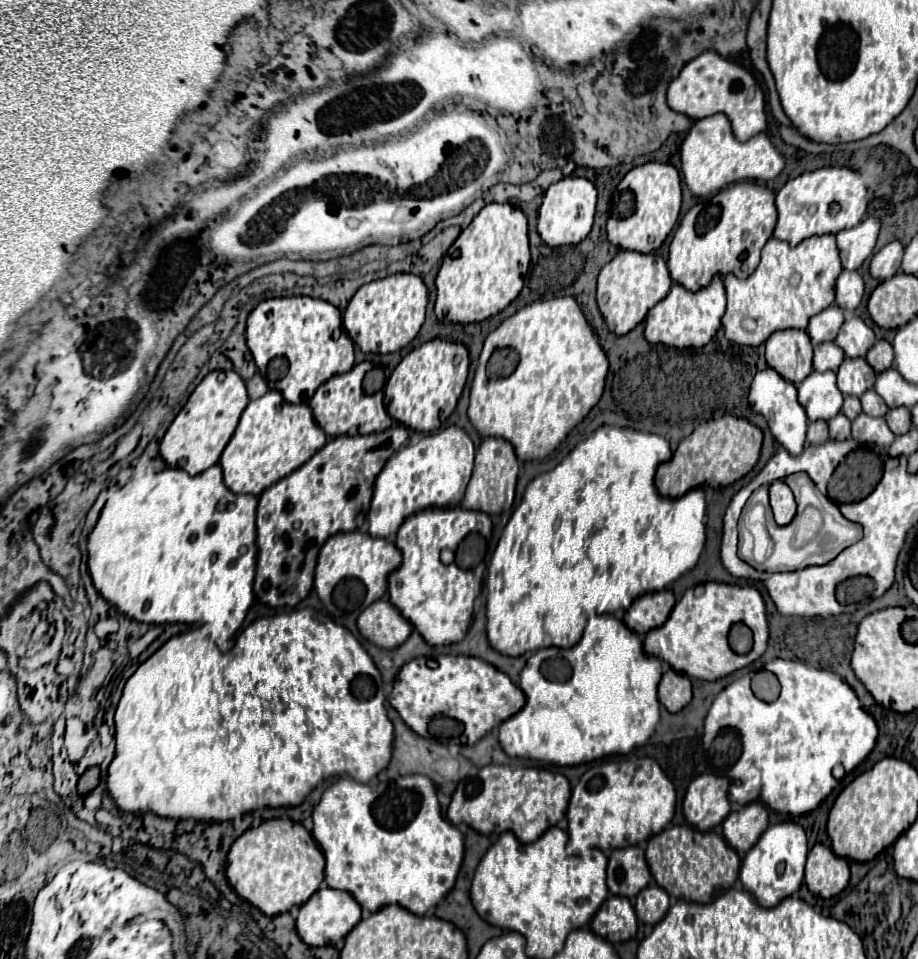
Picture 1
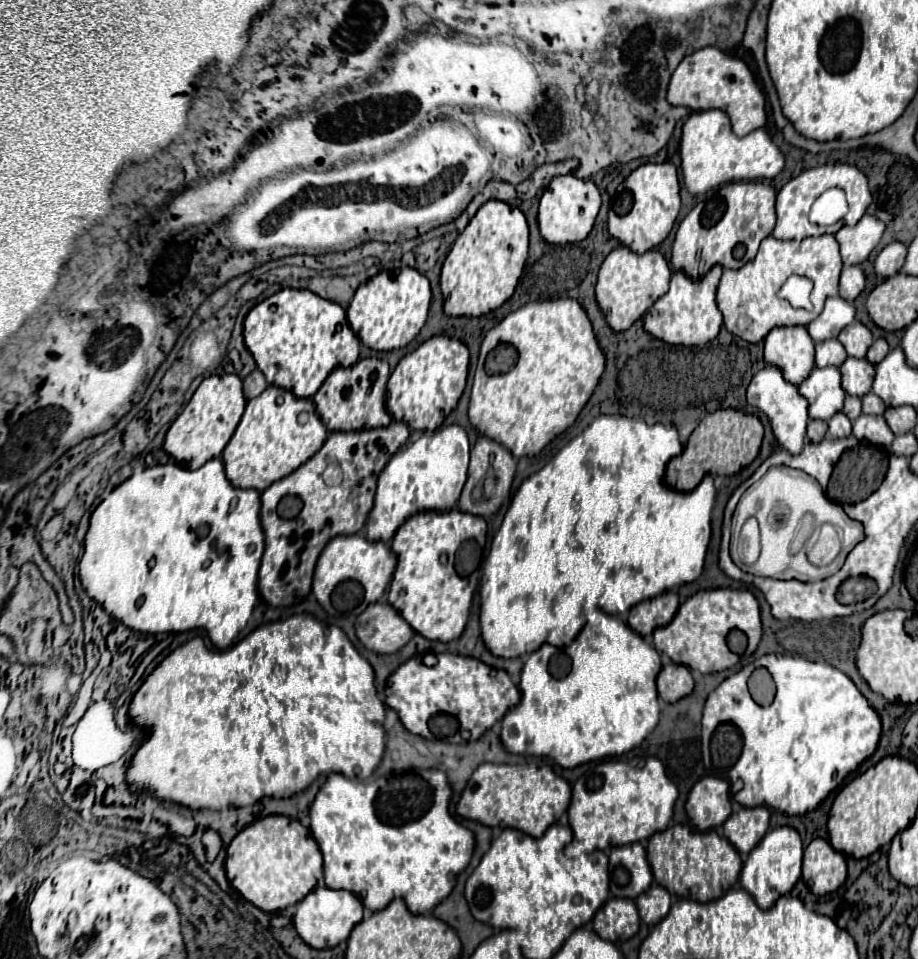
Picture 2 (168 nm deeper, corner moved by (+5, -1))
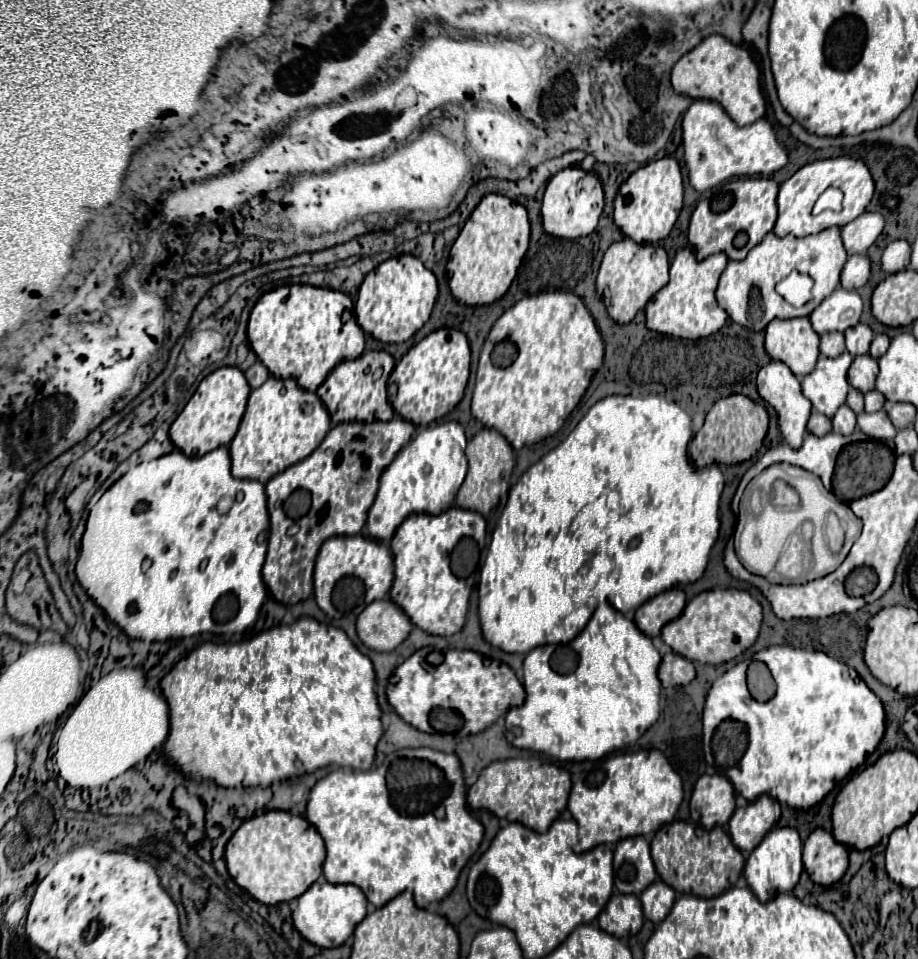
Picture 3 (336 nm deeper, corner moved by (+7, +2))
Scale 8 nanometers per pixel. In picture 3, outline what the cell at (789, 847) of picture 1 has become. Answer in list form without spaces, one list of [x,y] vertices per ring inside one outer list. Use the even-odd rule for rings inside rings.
[[[772,828],[752,850],[744,866],[744,878],[760,902],[768,902],[776,894],[790,892],[798,884],[803,872],[802,849],[803,843],[794,828]]]

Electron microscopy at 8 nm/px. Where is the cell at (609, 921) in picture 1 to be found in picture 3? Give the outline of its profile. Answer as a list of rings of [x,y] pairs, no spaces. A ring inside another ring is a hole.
[[[614,894],[598,916],[600,928],[616,938],[634,936],[642,928],[642,922],[640,900],[632,894]]]

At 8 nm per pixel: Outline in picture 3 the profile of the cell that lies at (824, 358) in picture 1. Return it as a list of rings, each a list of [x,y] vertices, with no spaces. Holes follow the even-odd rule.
[[[828,332],[820,336],[820,354],[826,358],[836,358],[846,350],[842,332]]]

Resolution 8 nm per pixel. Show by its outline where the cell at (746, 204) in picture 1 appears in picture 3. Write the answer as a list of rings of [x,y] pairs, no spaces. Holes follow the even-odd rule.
[[[736,178],[730,182],[724,182],[712,190],[712,198],[706,198],[698,202],[698,206],[692,212],[690,226],[688,226],[688,246],[694,250],[696,260],[704,260],[712,254],[724,252],[730,260],[744,260],[746,254],[774,228],[776,222],[776,194],[778,184],[768,178]]]

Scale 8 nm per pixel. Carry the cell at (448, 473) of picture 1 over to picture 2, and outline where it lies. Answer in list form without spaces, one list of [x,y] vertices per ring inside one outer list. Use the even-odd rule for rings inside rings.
[[[452,424],[426,431],[406,449],[400,449],[378,477],[374,507],[366,521],[366,537],[370,541],[390,543],[396,529],[420,511],[450,511],[466,483],[470,461],[470,442],[460,425]]]

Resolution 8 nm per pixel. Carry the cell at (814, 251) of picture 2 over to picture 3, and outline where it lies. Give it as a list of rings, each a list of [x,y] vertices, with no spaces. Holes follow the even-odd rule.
[[[828,228],[822,230],[818,234],[812,236],[804,236],[804,238],[796,238],[792,234],[778,238],[774,232],[766,234],[764,240],[760,244],[756,244],[748,256],[740,262],[728,262],[726,270],[720,276],[720,284],[716,290],[716,300],[718,304],[728,312],[728,316],[744,326],[750,328],[754,332],[760,332],[766,328],[768,322],[772,322],[774,318],[800,318],[800,316],[810,316],[810,312],[826,298],[834,292],[834,288],[840,282],[840,272],[844,268],[846,262],[846,250],[842,246],[842,238],[840,238],[840,228]],[[792,270],[800,270],[812,276],[814,280],[814,288],[812,288],[812,300],[808,304],[804,304],[802,308],[794,308],[790,306],[782,296],[776,294],[774,286],[786,278]],[[758,288],[760,290],[760,300],[762,300],[762,318],[760,320],[752,320],[750,318],[750,294],[752,290]]]

